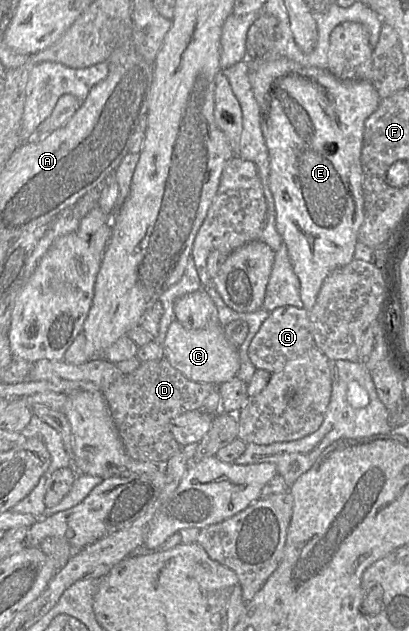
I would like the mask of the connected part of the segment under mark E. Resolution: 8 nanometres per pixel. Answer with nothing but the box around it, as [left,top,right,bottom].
[249,57,381,312]

